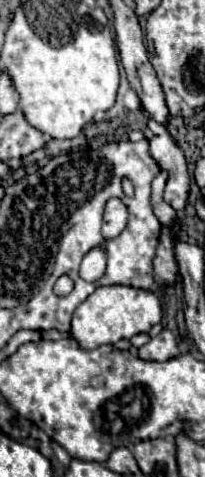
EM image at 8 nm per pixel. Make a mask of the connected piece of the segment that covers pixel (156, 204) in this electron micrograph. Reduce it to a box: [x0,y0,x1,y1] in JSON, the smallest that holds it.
[151,172,177,228]

